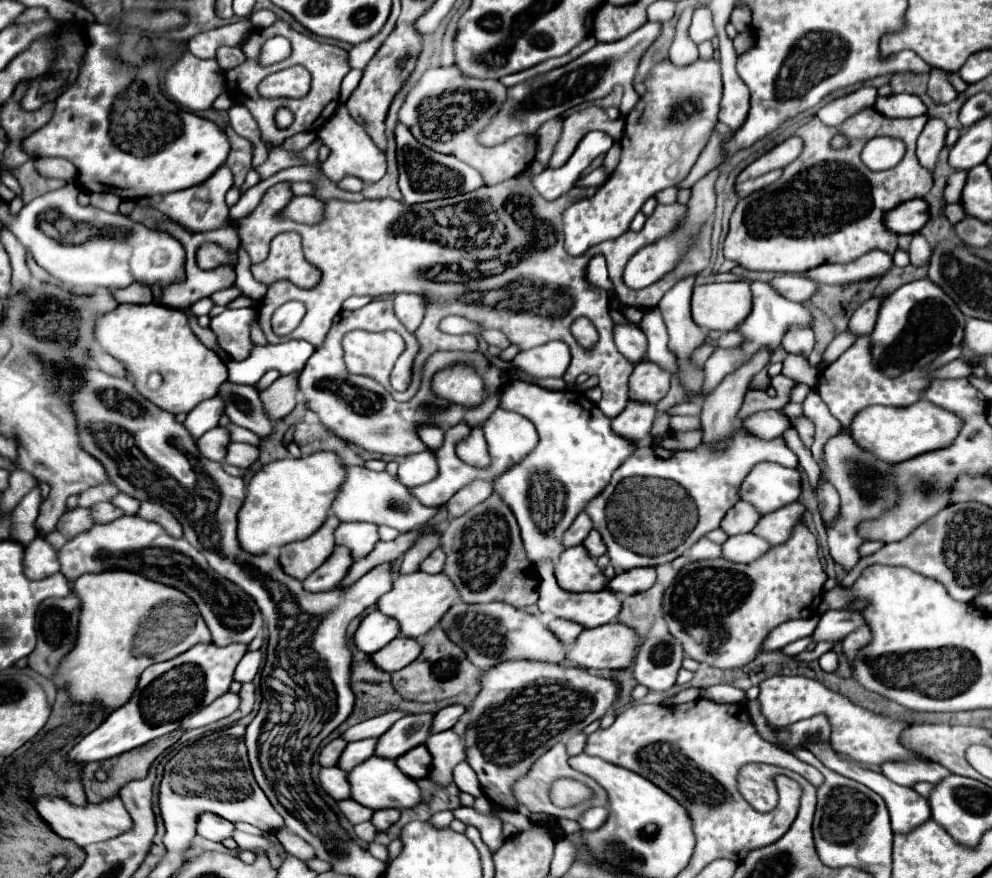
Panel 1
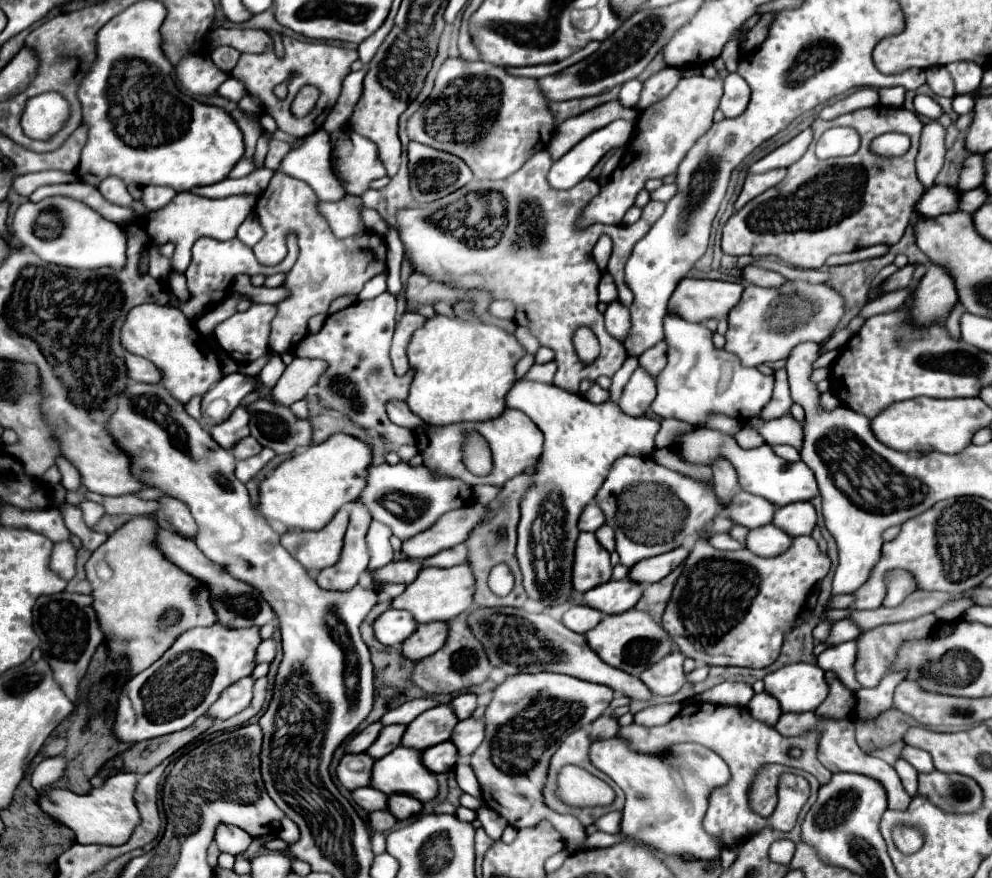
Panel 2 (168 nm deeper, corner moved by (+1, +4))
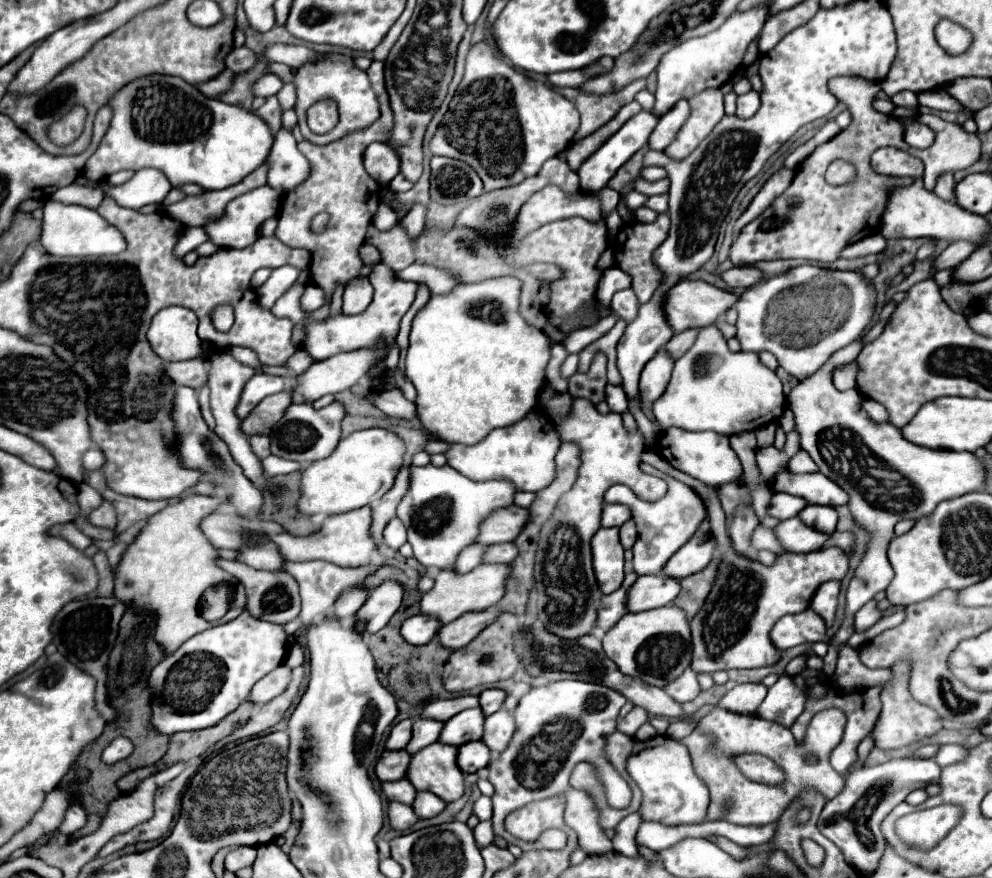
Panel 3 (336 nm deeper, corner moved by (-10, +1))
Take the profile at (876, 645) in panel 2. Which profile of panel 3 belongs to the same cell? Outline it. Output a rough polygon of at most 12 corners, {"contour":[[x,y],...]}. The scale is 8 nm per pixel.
{"contour":[[904,664],[882,686],[874,748],[902,748],[942,730],[910,696]]}

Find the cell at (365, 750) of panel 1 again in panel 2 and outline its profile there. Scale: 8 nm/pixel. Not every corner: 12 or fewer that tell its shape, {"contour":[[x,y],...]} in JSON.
{"contour":[[385,725],[365,753],[381,759],[399,745],[405,725]]}

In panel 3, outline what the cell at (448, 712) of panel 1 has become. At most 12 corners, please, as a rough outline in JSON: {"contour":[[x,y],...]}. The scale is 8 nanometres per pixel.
{"contour":[[496,688],[480,694],[480,708],[486,716],[500,710],[506,692]]}

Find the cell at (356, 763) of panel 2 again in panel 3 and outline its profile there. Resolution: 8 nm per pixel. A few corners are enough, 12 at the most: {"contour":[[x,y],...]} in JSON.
{"contour":[[386,750],[376,764],[382,782],[406,776],[412,754]]}

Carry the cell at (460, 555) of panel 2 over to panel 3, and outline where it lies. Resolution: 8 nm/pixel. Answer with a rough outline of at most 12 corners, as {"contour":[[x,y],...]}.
{"contour":[[516,544],[490,546],[484,562],[510,564],[518,556]]}

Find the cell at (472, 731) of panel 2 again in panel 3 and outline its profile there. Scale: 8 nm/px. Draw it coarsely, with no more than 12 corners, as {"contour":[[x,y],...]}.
{"contour":[[500,708],[486,718],[482,740],[492,760],[504,752],[516,730],[512,712]]}

